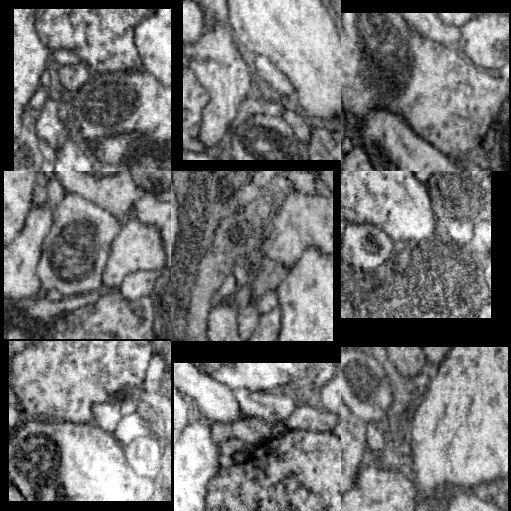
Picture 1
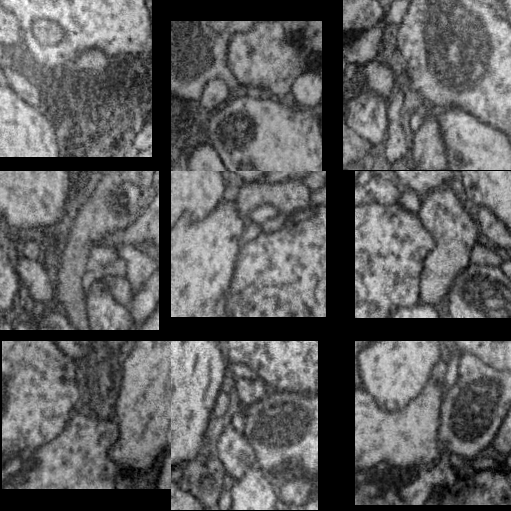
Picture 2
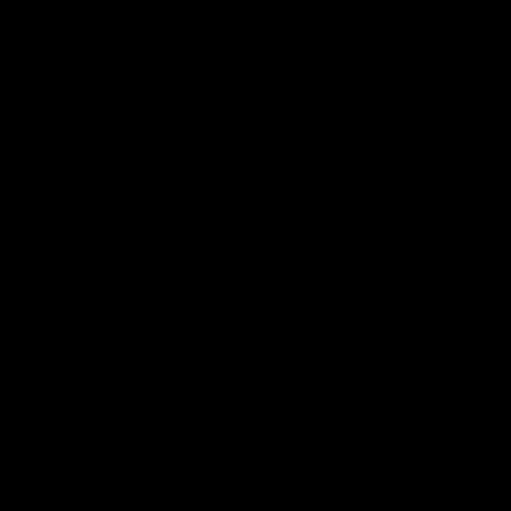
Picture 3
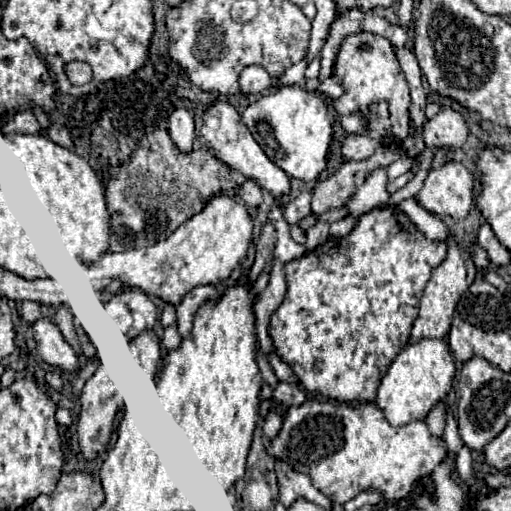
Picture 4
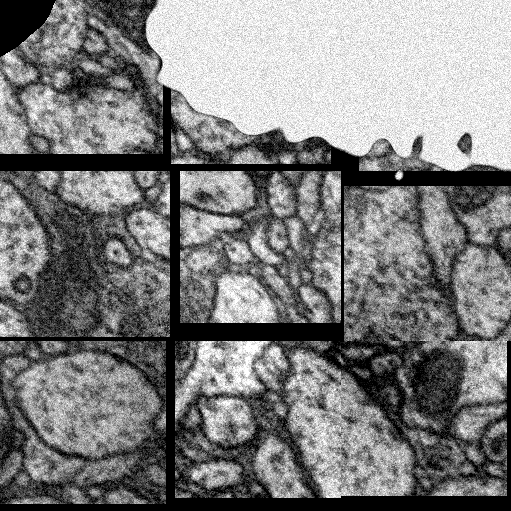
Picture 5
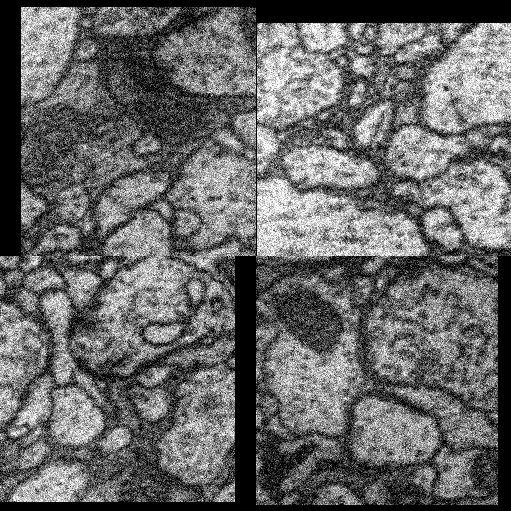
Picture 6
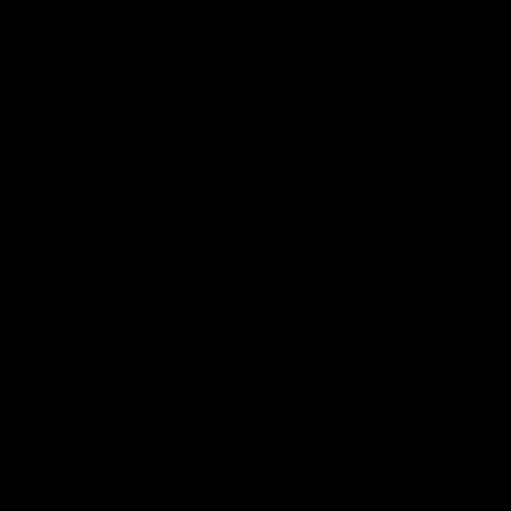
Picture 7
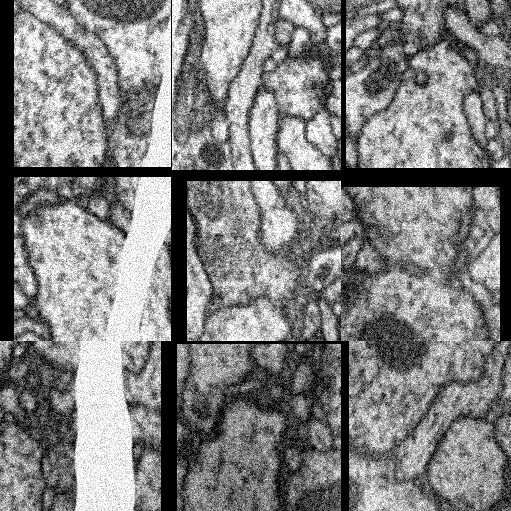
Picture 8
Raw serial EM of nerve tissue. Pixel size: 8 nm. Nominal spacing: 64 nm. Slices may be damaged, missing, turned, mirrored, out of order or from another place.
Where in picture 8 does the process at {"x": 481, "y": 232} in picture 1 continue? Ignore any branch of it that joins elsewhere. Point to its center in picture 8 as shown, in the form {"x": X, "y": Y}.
{"x": 318, "y": 130}

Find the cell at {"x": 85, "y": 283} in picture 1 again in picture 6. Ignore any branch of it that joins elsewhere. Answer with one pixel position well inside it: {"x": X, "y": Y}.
{"x": 403, "y": 496}

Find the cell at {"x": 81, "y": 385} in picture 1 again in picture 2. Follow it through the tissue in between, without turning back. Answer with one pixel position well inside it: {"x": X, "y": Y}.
{"x": 267, "y": 56}

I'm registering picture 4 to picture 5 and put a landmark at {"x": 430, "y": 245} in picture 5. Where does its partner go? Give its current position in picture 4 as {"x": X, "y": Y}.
{"x": 417, "y": 313}

